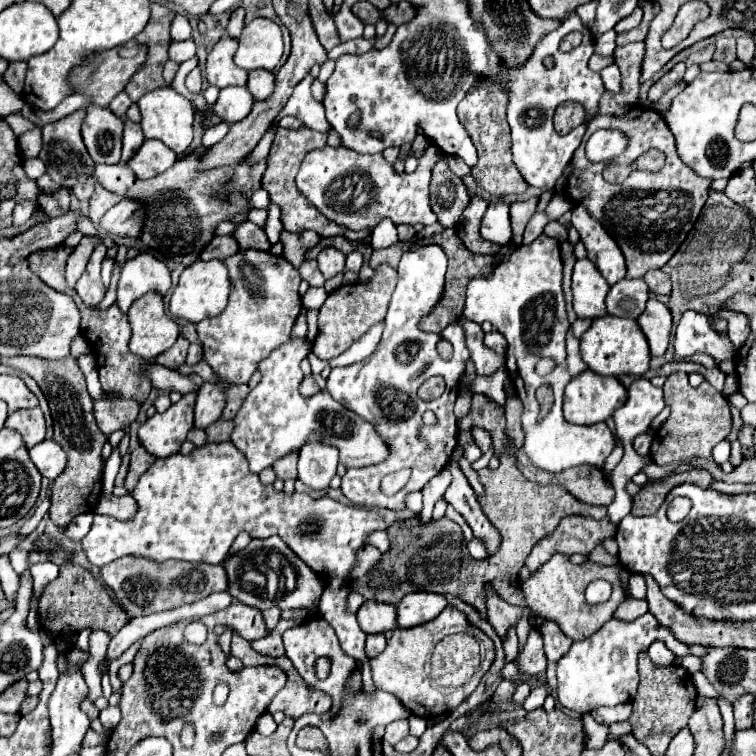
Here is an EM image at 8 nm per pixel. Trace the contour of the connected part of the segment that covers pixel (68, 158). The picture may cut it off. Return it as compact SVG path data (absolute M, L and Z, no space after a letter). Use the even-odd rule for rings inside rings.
M80 108L80 110L72 112L70 116L66 116L64 120L46 124L46 126L42 128L44 146L42 146L42 150L40 150L40 160L46 164L48 176L50 176L56 184L60 184L60 186L64 186L64 188L72 188L74 184L86 182L86 180L92 178L94 162L92 162L92 158L88 156L86 146L84 146L82 136L80 136L80 126L82 126L84 116L86 116L86 110Z

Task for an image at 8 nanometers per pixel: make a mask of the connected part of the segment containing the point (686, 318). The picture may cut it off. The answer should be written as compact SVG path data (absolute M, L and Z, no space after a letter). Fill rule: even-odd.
M686 312L676 328L676 354L680 358L692 356L696 352L704 352L714 362L730 360L734 358L736 348L728 340L728 336L720 336L710 328L710 322L706 320L704 314L698 312Z

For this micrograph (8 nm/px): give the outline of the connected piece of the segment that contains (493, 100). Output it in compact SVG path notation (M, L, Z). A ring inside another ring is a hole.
M480 80L458 104L458 118L464 124L468 132L472 132L472 142L478 150L478 164L472 168L472 176L480 184L482 190L506 196L506 194L522 194L528 184L512 164L512 152L510 152L510 128L506 122L506 102L508 94L500 90L496 84Z

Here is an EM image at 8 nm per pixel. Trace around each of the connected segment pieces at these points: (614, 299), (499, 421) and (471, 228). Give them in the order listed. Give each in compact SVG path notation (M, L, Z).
M624 278L624 280L616 282L606 296L608 314L638 318L646 308L646 300L648 300L646 282Z
M482 394L472 396L470 412L458 422L460 430L472 430L472 428L484 428L492 436L494 456L498 456L500 448L508 448L512 444L506 436L506 418L504 408L500 408L496 402Z
M472 194L472 200L470 200L468 208L460 216L456 232L458 232L460 240L464 242L464 246L470 248L474 254L492 254L492 256L496 256L500 246L492 244L492 242L488 242L480 236L480 220L482 220L486 208L488 208L488 202L484 198L480 198L478 194Z

